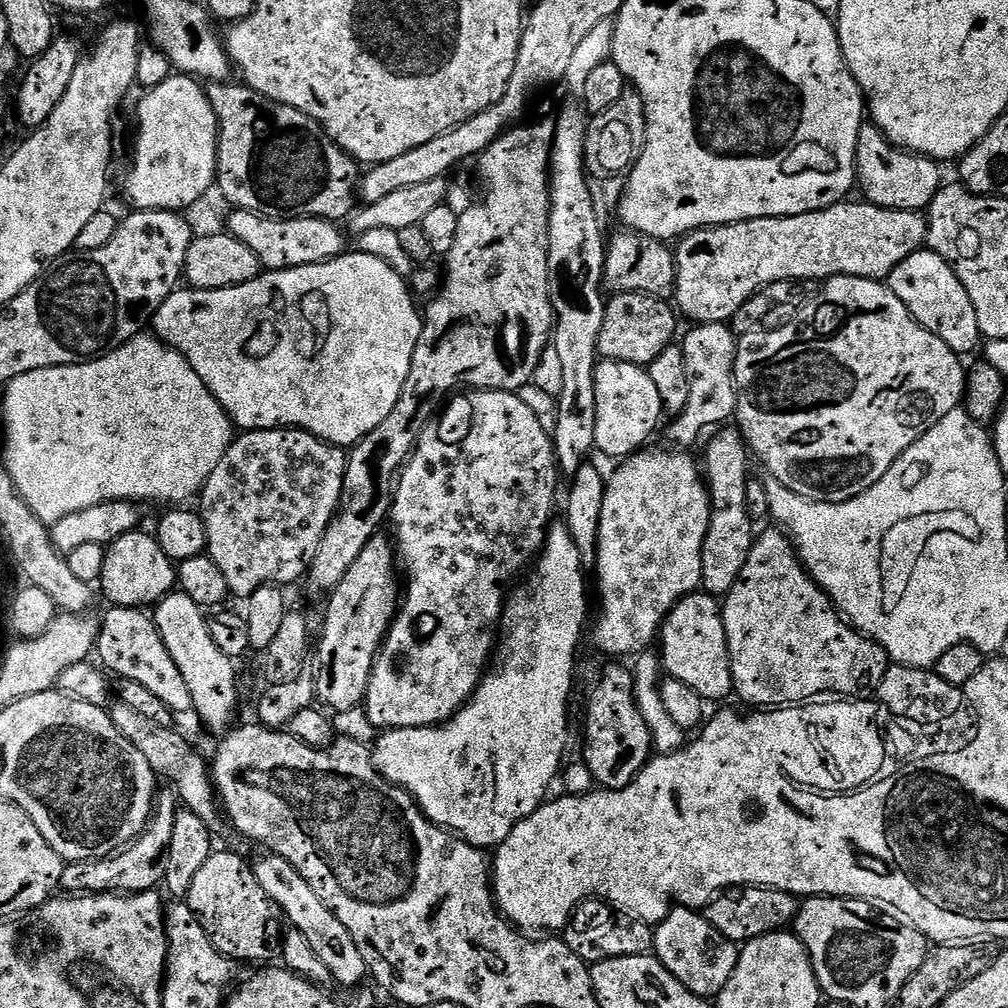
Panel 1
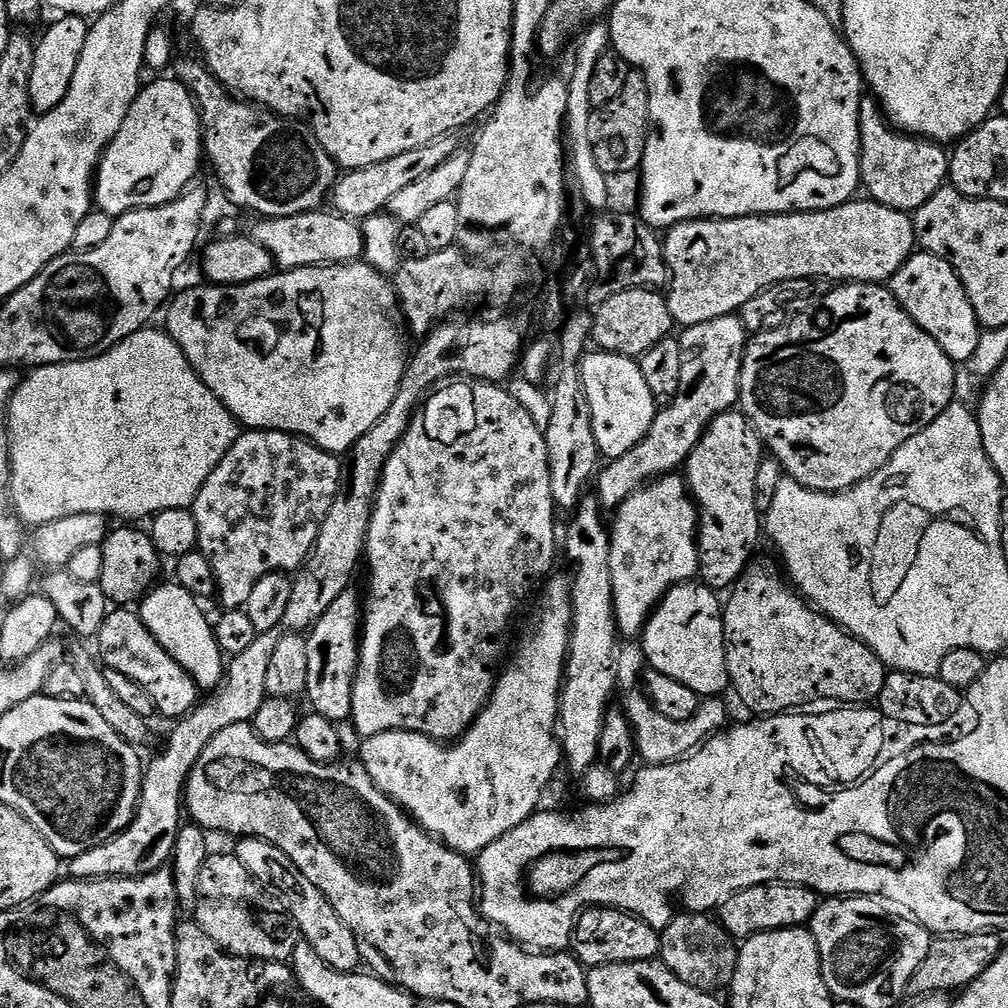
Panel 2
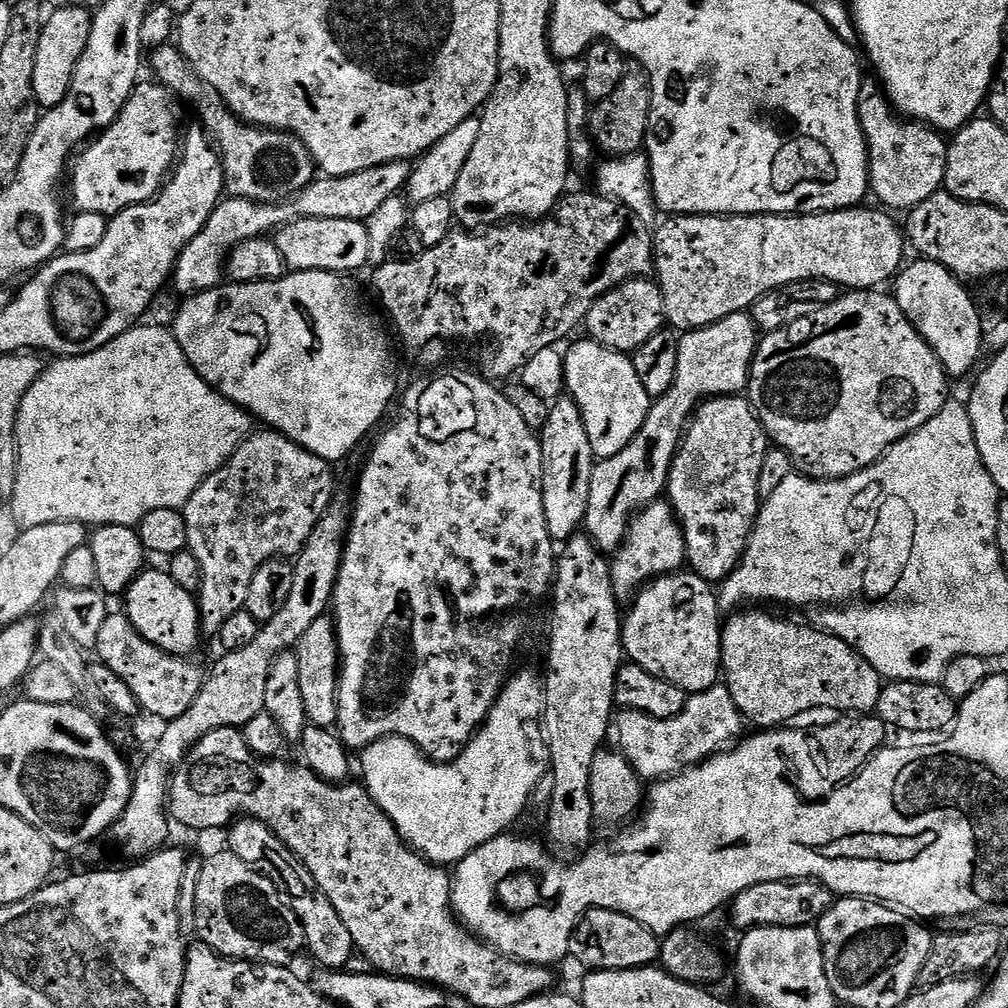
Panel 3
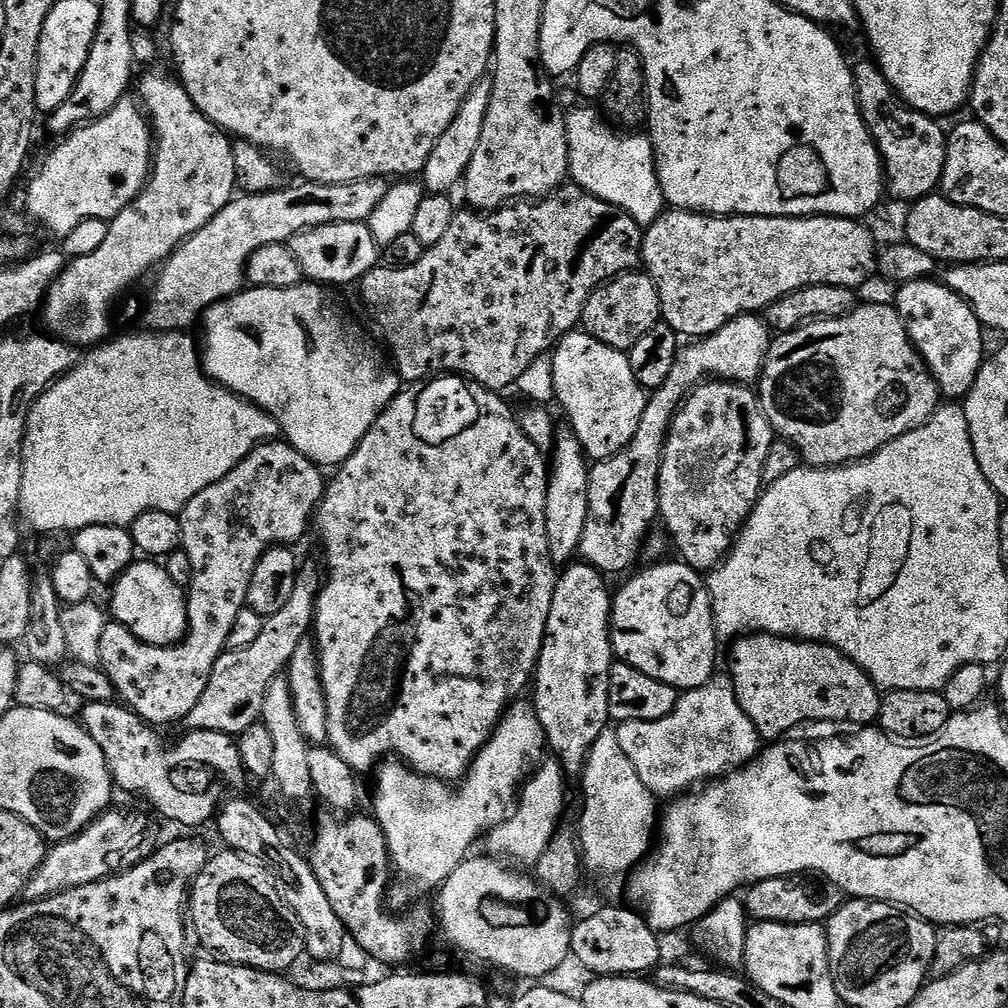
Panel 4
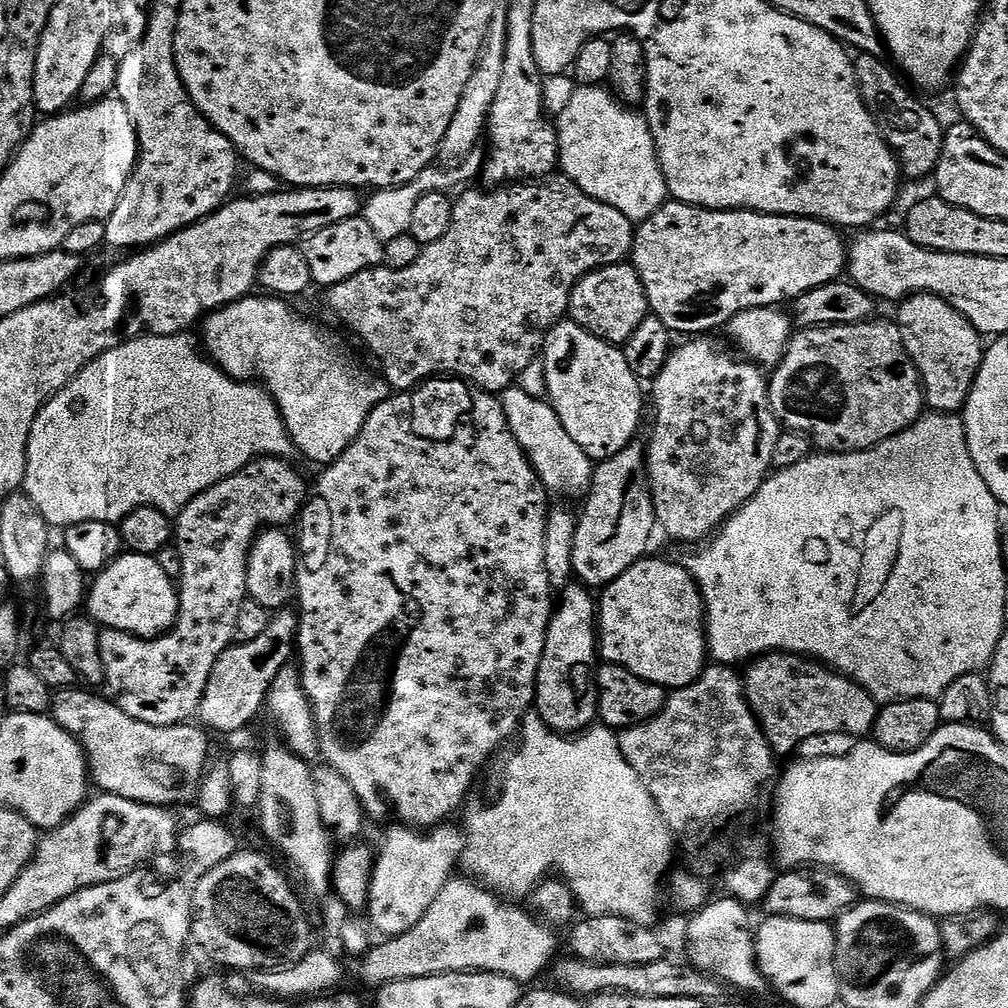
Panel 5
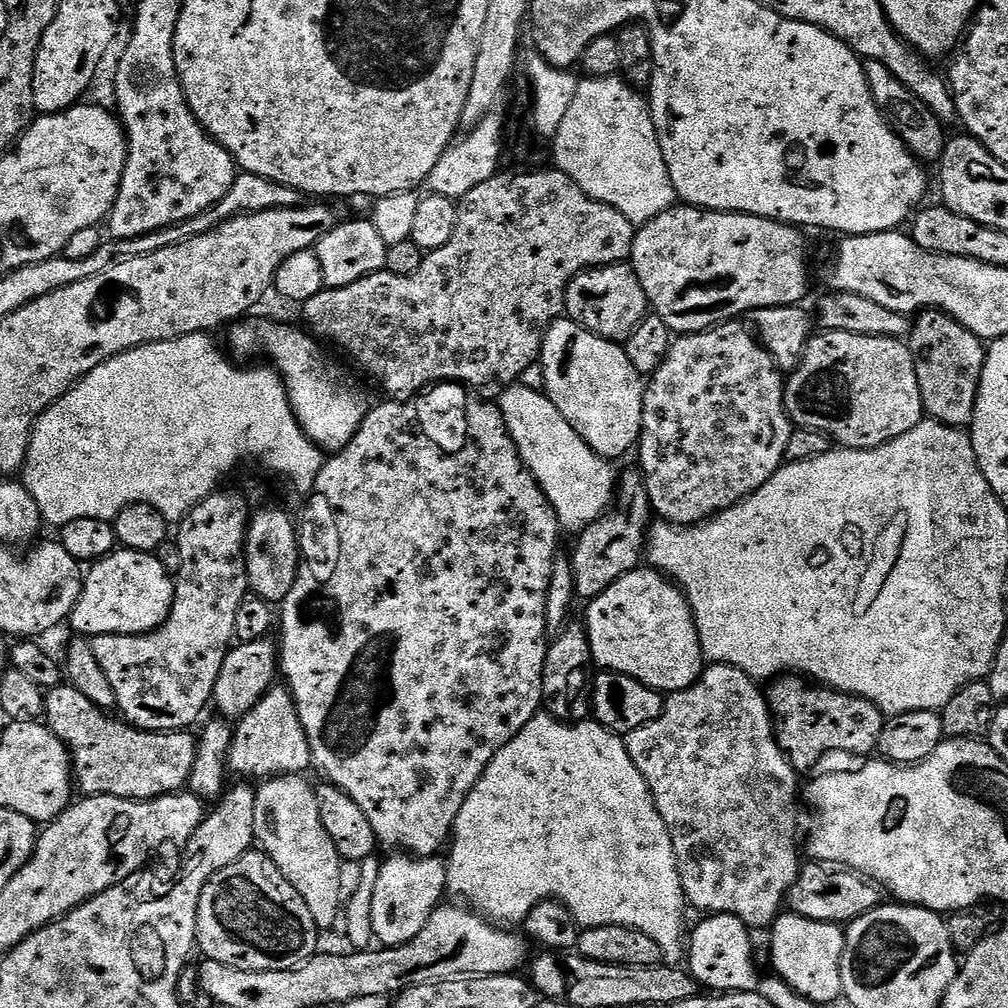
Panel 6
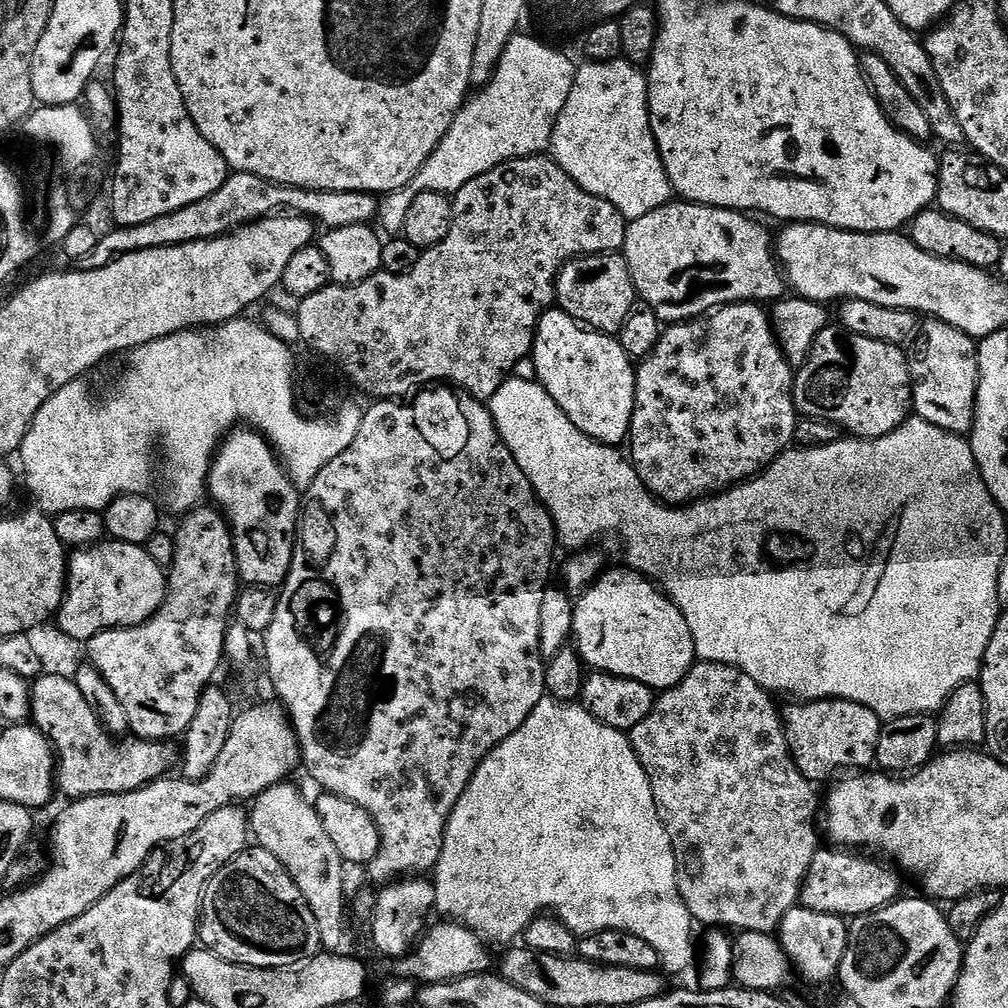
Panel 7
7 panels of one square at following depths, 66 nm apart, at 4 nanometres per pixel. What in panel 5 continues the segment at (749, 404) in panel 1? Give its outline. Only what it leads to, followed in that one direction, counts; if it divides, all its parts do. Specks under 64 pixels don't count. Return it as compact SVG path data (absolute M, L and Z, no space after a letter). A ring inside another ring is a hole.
M880 319L854 326L805 328L793 335L768 382L770 406L785 429L800 432L824 452L863 452L905 432L920 419L926 408L920 371L908 357L899 324Z

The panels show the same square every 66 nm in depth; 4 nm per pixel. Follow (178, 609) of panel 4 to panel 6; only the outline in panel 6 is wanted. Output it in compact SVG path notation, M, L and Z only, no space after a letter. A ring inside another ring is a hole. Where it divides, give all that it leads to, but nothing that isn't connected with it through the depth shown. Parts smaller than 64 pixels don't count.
M120 548L108 556L101 556L91 565L92 568L83 573L80 586L80 597L70 617L73 633L84 638L101 636L102 634L122 634L123 636L137 636L143 632L152 632L170 614L172 599L177 585L172 584L173 577L158 562L158 558L151 552L135 552L129 548Z

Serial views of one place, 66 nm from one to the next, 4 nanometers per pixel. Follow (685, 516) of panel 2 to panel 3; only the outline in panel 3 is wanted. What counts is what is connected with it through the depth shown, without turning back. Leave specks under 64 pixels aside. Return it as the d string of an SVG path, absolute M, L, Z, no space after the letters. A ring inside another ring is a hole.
M661 498L645 508L628 527L628 533L620 551L615 553L612 565L612 581L617 600L628 602L640 589L659 576L681 571L685 567L688 550L684 541L684 529L667 499Z

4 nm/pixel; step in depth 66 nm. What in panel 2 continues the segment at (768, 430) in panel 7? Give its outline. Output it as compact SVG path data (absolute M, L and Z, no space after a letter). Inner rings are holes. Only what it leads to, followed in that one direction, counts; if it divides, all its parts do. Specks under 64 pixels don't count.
M733 410L715 416L698 446L688 455L686 483L698 509L698 576L707 588L731 589L748 569L760 536L762 540L762 513L755 506L755 482L762 461L760 452L760 435L743 412Z

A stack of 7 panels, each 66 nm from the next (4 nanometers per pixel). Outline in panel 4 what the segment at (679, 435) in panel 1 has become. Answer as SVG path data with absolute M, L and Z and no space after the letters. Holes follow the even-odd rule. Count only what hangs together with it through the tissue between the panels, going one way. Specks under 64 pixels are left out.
M749 314L746 316L735 316L726 326L722 326L714 334L688 342L681 347L680 353L676 355L674 370L670 370L670 378L666 378L663 386L655 389L648 396L648 405L642 414L642 422L638 422L638 430L634 438L621 452L614 454L605 460L597 460L591 465L589 471L589 513L586 515L586 526L582 533L579 555L583 563L594 566L599 572L611 574L611 572L627 573L632 563L636 560L640 548L645 547L649 539L648 531L652 523L657 523L660 510L660 499L658 498L658 476L662 466L662 454L668 441L668 431L672 420L680 405L684 403L689 392L694 391L700 384L710 380L731 380L733 384L751 385L759 381L760 371L764 368L764 359L768 348L774 339L767 323L759 315Z

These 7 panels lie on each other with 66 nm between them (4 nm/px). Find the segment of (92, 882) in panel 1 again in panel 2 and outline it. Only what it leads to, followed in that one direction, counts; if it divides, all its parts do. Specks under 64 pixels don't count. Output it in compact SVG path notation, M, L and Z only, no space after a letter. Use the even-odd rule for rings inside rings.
M261 632L257 635L255 642L243 654L233 656L227 661L224 681L209 695L212 697L205 704L203 701L199 706L193 708L187 716L183 717L177 723L180 725L169 734L164 749L152 761L147 761L135 818L128 823L123 832L110 838L102 846L94 846L94 850L86 850L86 854L71 857L66 864L66 872L71 879L110 880L121 876L145 876L165 867L171 861L172 852L175 850L175 840L182 827L180 812L182 816L182 801L184 800L184 789L188 782L188 775L192 772L192 767L198 762L202 750L206 750L206 746L214 738L214 734L226 730L226 726L249 723L254 718L254 714L258 714L258 706L262 706L262 702L269 699L266 690L266 669L270 666L270 654L274 654L274 646L279 641L280 636L276 632Z

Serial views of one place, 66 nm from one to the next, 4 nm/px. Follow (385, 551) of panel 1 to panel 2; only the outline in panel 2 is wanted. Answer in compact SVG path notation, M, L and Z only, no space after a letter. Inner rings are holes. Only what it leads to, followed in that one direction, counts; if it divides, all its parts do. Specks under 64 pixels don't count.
M352 590L341 593L322 614L322 618L312 625L306 639L306 700L309 700L311 711L322 714L322 718L330 718L337 722L344 722L352 714L352 687L356 677L356 667L360 661L360 634L362 631L362 600L356 597Z

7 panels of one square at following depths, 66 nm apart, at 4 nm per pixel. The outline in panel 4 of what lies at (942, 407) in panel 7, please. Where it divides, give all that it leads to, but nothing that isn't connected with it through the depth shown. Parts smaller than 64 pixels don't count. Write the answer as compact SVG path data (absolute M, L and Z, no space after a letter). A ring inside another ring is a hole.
M939 279L906 280L897 288L900 289L896 292L894 306L941 393L948 398L967 396L986 359L984 325L970 305Z

